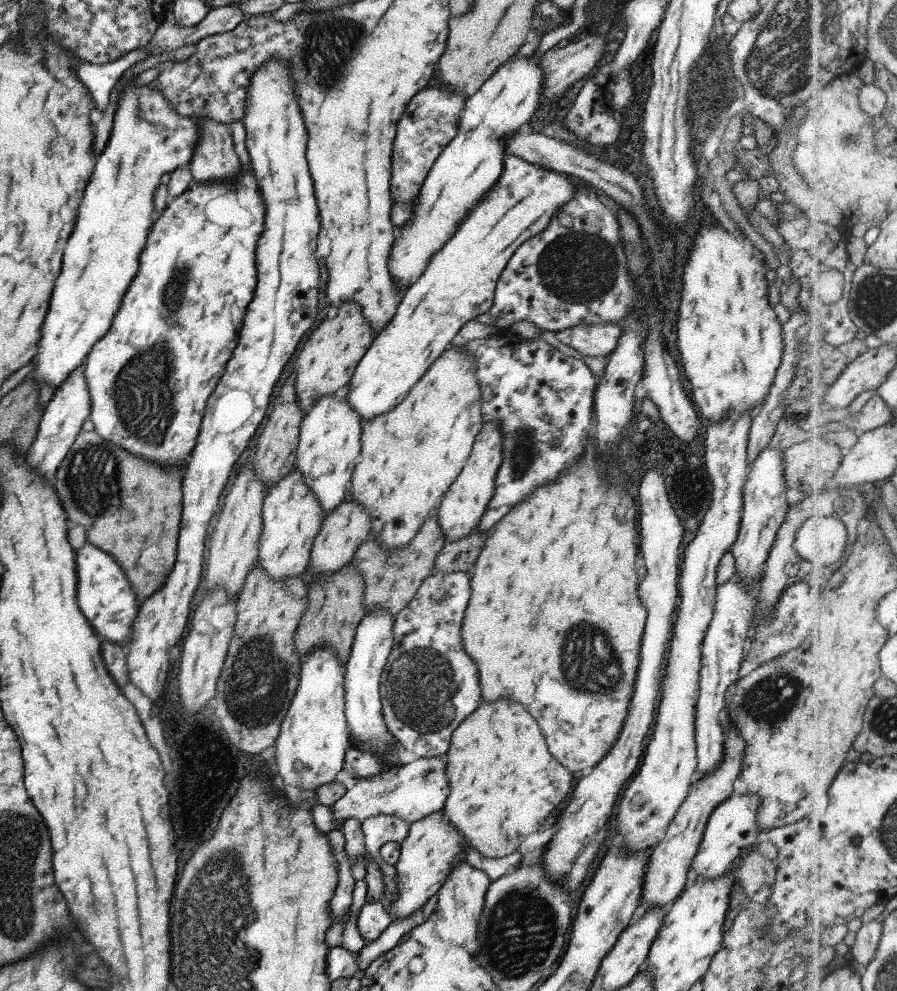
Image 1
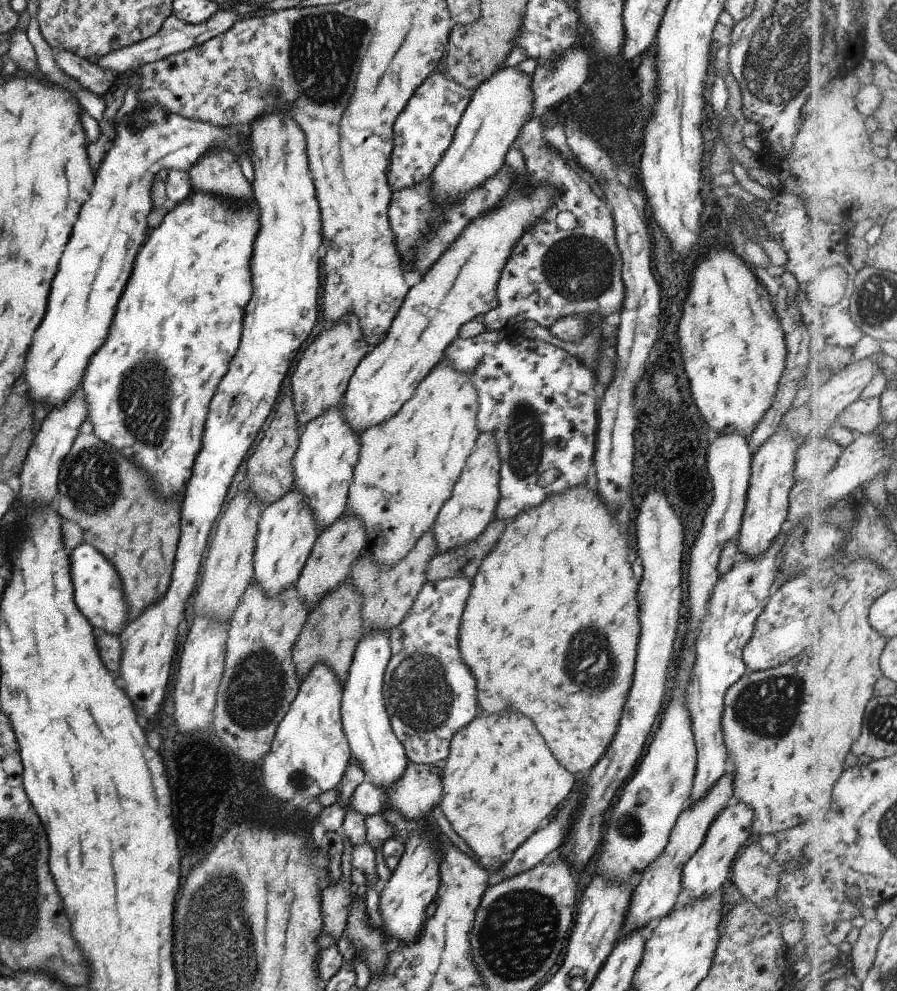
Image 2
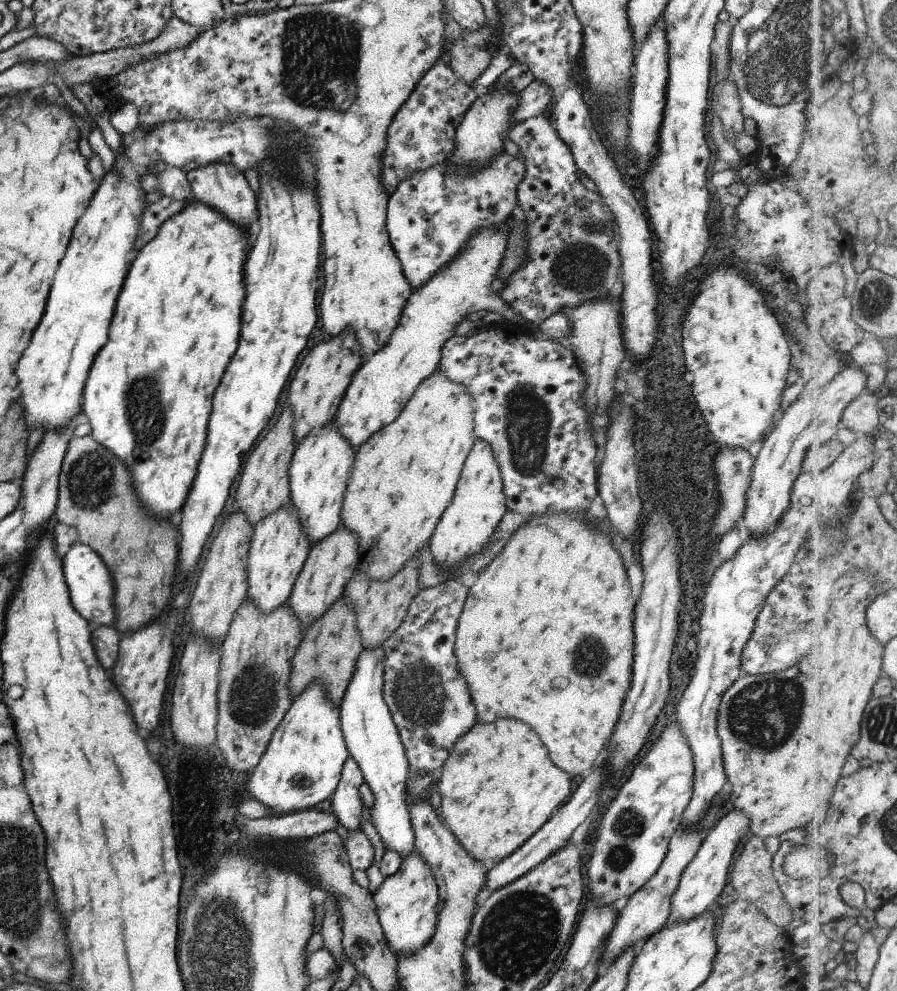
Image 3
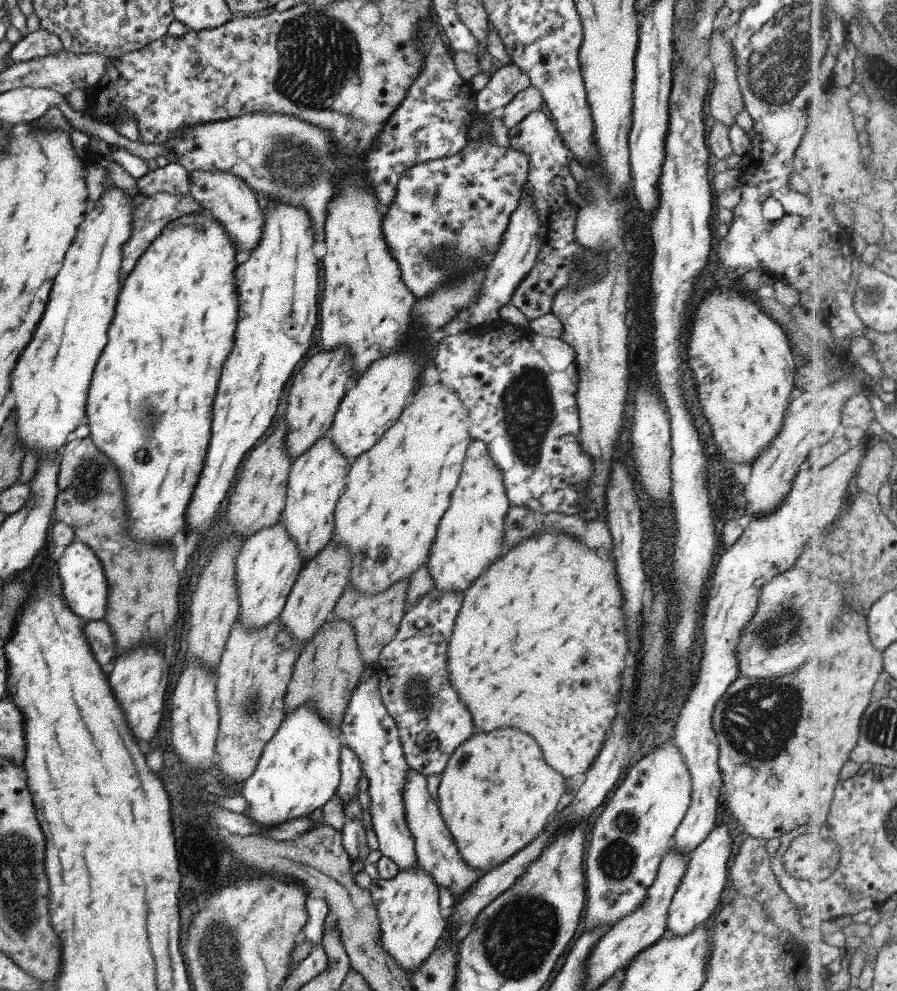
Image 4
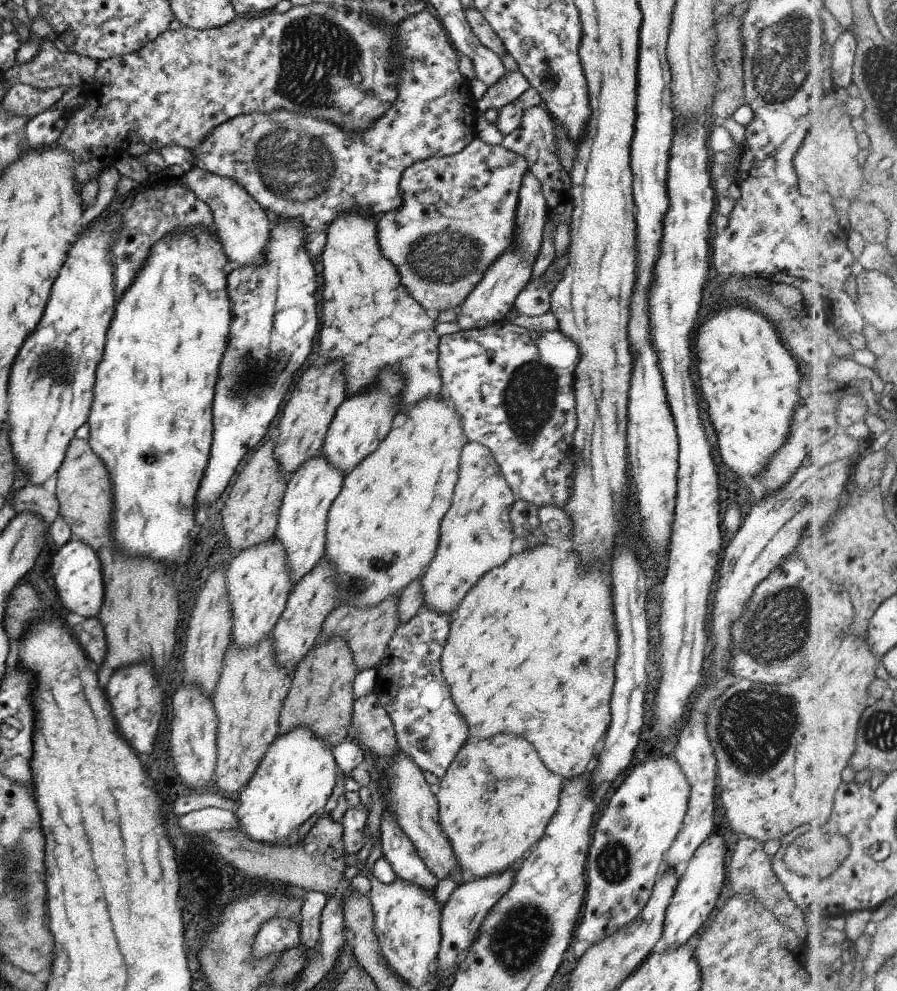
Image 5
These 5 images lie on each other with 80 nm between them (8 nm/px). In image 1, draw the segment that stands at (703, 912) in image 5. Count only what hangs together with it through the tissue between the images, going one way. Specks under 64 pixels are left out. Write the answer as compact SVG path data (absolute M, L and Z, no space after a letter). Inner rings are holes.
M732 792L723 799L710 813L702 832L699 848L691 861L687 879L692 882L695 877L717 878L733 868L733 860L743 854L746 845L756 846L757 834L761 831L756 821L759 806L757 797L747 793Z

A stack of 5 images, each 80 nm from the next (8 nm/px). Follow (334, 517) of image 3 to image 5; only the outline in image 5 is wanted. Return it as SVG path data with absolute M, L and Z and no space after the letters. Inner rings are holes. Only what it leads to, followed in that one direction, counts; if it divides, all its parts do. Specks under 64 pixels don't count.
M319 454L302 462L289 474L278 510L275 538L282 542L290 564L292 586L323 558L326 548L326 516L334 498L339 494L344 479L343 472Z

